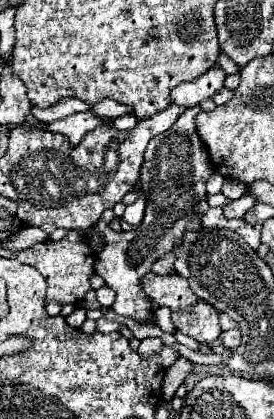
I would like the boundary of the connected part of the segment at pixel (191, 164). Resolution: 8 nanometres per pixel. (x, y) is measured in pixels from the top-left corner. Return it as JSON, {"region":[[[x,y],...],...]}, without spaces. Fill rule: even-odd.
{"region":[[[199,106],[189,108],[165,134],[159,134],[149,142],[141,168],[141,184],[143,196],[147,198],[147,210],[137,229],[131,232],[113,232],[109,228],[111,210],[105,210],[95,226],[107,242],[105,248],[97,254],[95,274],[99,272],[105,284],[117,292],[117,300],[111,308],[117,314],[123,314],[135,322],[145,322],[151,306],[149,298],[139,286],[141,276],[151,270],[151,264],[157,258],[173,250],[175,242],[181,240],[185,230],[199,230],[201,216],[207,212],[205,182],[211,176],[213,168],[209,162],[209,154],[203,142],[199,140],[199,134],[195,132],[197,112],[201,112]],[[157,238],[161,244],[154,244]]]}

